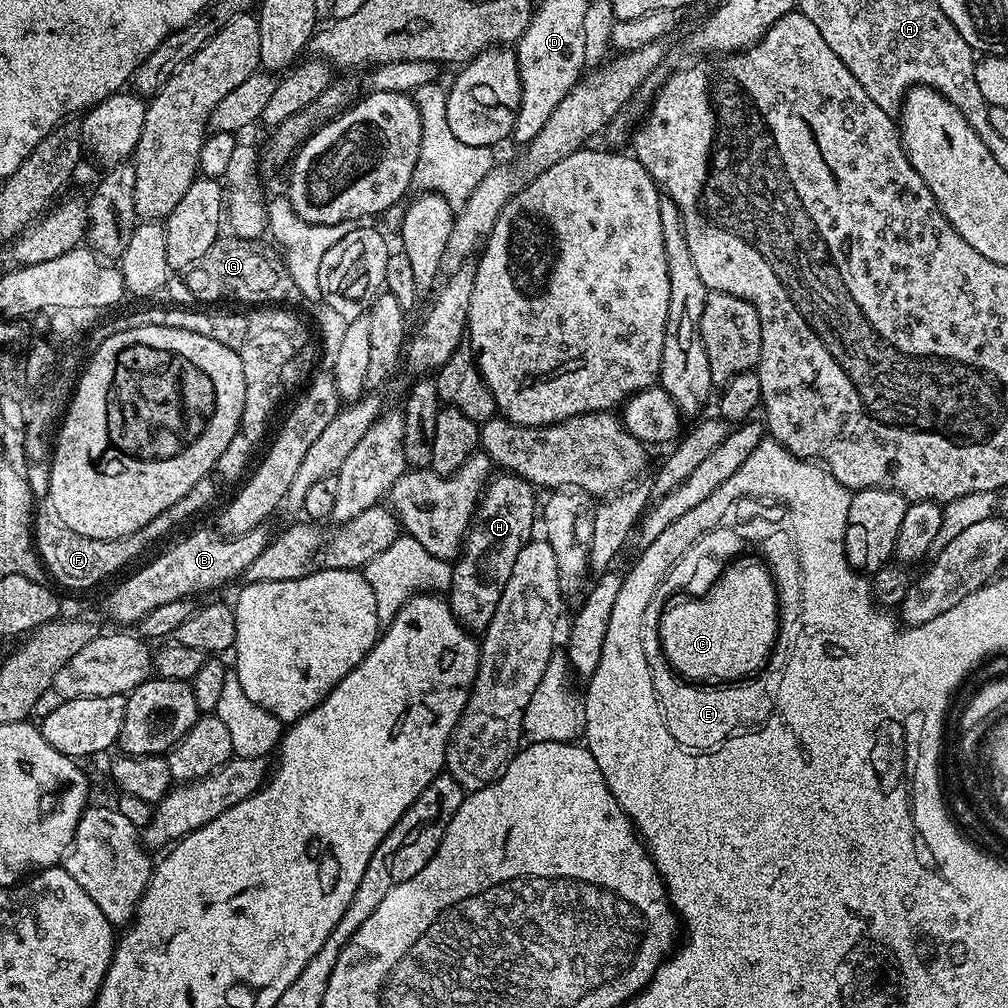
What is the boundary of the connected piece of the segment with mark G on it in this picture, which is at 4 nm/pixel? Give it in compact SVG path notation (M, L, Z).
M221 238L182 273L188 292L196 300L212 304L215 300L237 300L248 306L276 306L288 296L293 287L292 277L285 268L283 259L275 251L267 252L263 243L254 240Z

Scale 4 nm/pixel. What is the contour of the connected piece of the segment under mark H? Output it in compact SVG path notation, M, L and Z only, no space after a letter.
M493 475L487 481L452 570L452 612L476 634L483 633L490 618L494 618L494 610L506 590L506 582L510 582L510 570L514 570L514 562L518 562L518 550L533 539L532 527L538 524L537 489L523 476L503 475Z

